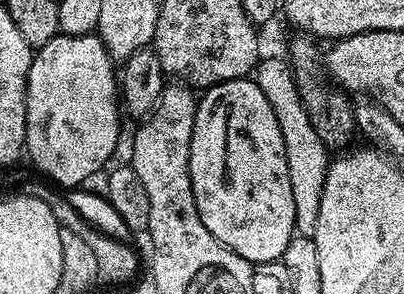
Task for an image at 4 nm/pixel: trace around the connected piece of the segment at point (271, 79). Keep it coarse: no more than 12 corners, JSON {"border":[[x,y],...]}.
{"border":[[287,58],[254,78],[282,129],[295,234],[312,236],[330,162]]}

